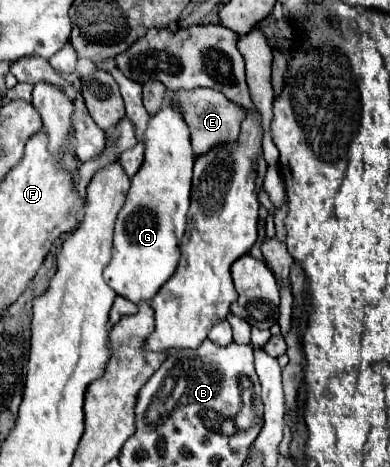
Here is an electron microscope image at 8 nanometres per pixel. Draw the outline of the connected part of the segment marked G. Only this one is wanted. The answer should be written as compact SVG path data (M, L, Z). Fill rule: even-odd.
M166 101L162 109L150 117L142 143L144 163L132 177L130 191L118 213L112 261L104 269L106 283L132 303L150 301L176 273L180 261L180 241L186 233L186 215L190 207L194 151L184 113L176 101Z

